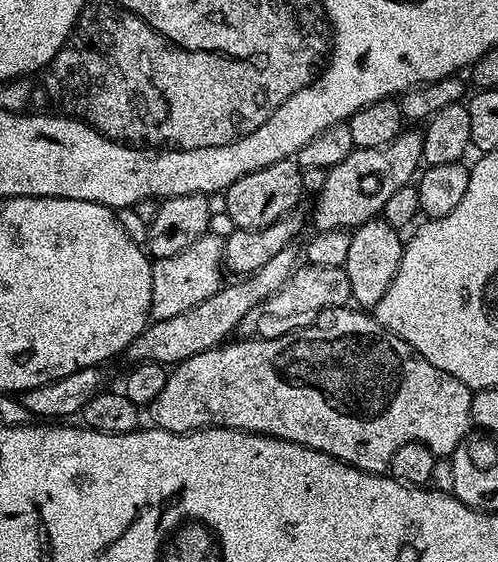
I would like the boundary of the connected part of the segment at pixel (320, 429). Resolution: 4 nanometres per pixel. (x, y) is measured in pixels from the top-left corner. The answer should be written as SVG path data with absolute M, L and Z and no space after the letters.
M355 307L326 309L321 311L314 325L307 325L304 329L286 333L277 339L231 339L209 351L201 351L201 355L193 355L180 361L168 372L161 395L157 395L157 399L153 399L149 406L150 424L170 433L192 433L195 429L240 429L242 433L260 433L266 437L304 445L306 449L316 449L318 453L335 457L338 461L349 463L366 473L383 473L390 466L397 447L405 447L411 441L429 447L429 451L433 451L436 458L450 458L456 447L473 429L469 411L472 386L461 383L461 379L451 374L450 369L433 367L432 361L420 353L416 346L405 343L405 339L388 329L384 322L374 316L366 317L363 313L366 312Z

